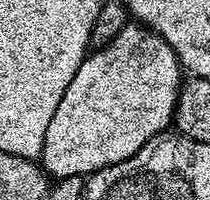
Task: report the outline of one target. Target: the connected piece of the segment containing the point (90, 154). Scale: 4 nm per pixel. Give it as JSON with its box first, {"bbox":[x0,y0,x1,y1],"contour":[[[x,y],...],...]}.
{"bbox":[39,21,183,180],"contour":[[[136,21],[126,23],[112,41],[90,50],[75,77],[71,77],[71,85],[67,85],[67,93],[63,93],[63,101],[59,101],[55,117],[51,117],[51,125],[47,125],[39,156],[41,166],[58,180],[76,175],[88,177],[119,161],[127,161],[127,157],[139,153],[151,137],[162,134],[168,128],[165,126],[174,122],[182,82],[183,68],[175,49],[171,49],[171,45],[167,45],[167,41],[150,27]]]}

